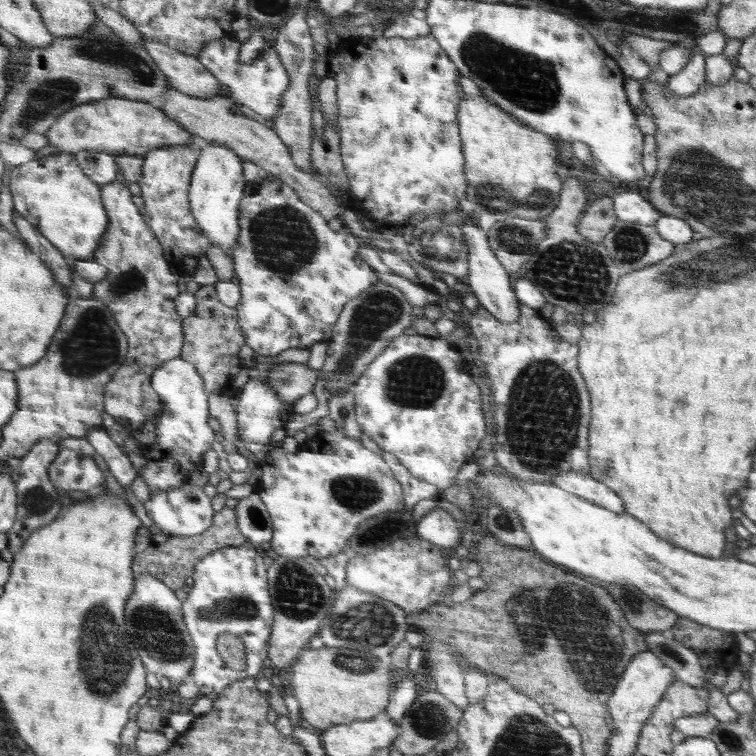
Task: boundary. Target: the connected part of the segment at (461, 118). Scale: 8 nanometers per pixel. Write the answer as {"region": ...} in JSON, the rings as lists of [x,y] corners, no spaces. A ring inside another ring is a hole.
{"region":[[[465,94],[462,104],[459,105],[458,122],[465,157],[466,202],[482,226],[486,228],[498,221],[512,218],[540,220],[556,209],[564,188],[564,178],[566,174],[570,174],[570,170],[566,168],[566,164],[560,164],[556,144],[550,135],[526,126],[501,107],[490,104],[484,96]]]}

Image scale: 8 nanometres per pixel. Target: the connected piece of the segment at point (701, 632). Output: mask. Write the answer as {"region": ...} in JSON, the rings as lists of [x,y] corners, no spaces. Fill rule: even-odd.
{"region":[[[686,617],[675,622],[668,634],[697,654],[708,682],[718,690],[726,682],[728,670],[743,658],[733,633],[698,624]]]}

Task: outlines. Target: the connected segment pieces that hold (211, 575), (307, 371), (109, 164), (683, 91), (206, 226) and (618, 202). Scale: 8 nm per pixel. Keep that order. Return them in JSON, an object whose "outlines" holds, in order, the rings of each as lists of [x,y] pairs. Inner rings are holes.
{"outlines":[[[[250,542],[215,550],[195,567],[194,587],[183,602],[186,626],[195,646],[195,664],[185,682],[194,682],[200,691],[199,696],[212,692],[220,694],[233,682],[245,679],[234,678],[234,669],[228,668],[219,657],[216,643],[220,634],[233,634],[243,640],[247,660],[245,673],[248,678],[262,670],[275,615],[268,594],[266,568],[268,566],[264,564],[264,558],[258,556]]],[[[292,362],[270,365],[270,372],[263,373],[263,379],[279,394],[286,402],[296,402],[305,394],[314,390],[318,380],[318,372],[306,366]]],[[[81,150],[75,154],[78,166],[99,185],[112,183],[118,174],[115,156],[102,151]]],[[[702,52],[695,53],[689,58],[684,68],[677,75],[669,75],[664,85],[673,95],[690,96],[704,82],[704,56]]],[[[204,143],[202,158],[198,158],[194,186],[189,186],[189,202],[194,202],[194,214],[198,214],[198,226],[209,238],[211,246],[218,246],[231,258],[241,233],[241,201],[244,200],[244,176],[240,157],[230,147],[220,143]]],[[[625,191],[613,196],[613,208],[617,221],[640,222],[654,227],[662,214],[638,192]]]]}

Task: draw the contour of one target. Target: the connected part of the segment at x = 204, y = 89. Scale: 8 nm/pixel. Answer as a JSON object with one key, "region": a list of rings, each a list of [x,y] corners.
{"region":[[[142,39],[141,42],[174,89],[195,97],[222,96],[216,76],[212,76],[212,72],[206,70],[195,56],[184,54],[157,40]]]}

